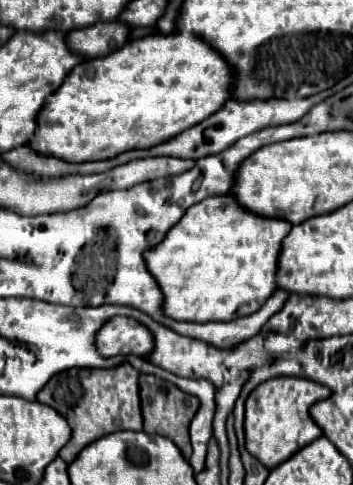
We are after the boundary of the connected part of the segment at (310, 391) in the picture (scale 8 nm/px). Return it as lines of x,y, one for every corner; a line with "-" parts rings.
279,377
261,383
245,401
245,447
267,469
287,461
293,453
321,437
321,429
309,415
309,407
323,401
331,391
319,383
297,377

